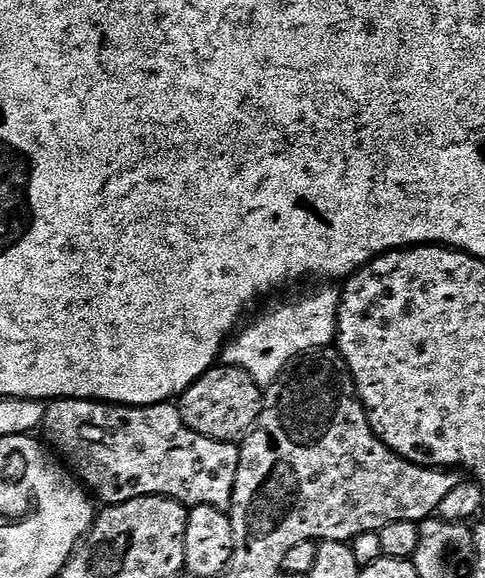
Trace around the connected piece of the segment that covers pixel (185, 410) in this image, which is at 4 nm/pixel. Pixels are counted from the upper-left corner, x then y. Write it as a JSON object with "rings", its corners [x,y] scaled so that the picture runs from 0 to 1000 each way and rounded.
{"rings":[[[454,628],[427,638],[392,671],[371,682],[367,706],[384,739],[392,739],[392,746],[400,746],[408,753],[425,753],[425,760],[487,766],[509,756],[520,747],[520,740],[528,737],[536,713],[544,708],[544,682],[546,675],[509,642],[480,631]]]}

